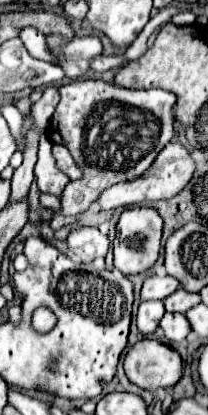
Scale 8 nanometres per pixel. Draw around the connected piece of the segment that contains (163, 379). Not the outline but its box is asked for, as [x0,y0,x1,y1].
[124,340,182,392]

